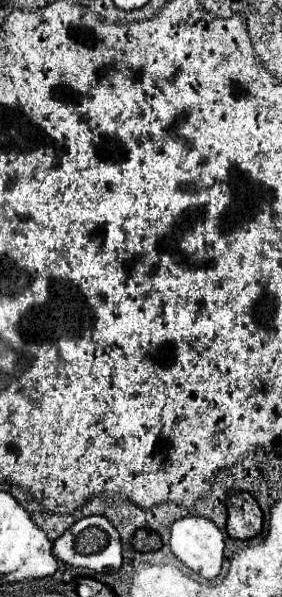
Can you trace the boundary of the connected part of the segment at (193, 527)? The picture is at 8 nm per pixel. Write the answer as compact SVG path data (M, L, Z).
M182 517L172 525L172 553L194 573L214 579L222 569L224 533L204 517Z

